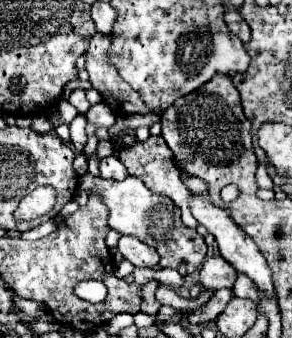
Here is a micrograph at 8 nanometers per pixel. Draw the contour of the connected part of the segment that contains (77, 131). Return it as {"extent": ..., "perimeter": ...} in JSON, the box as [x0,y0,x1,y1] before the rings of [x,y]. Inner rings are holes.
{"extent":[69,114,87,153],"perimeter":[[[81,114],[69,124],[71,141],[79,153],[84,153],[84,146],[87,143],[86,124],[86,118]]]}

